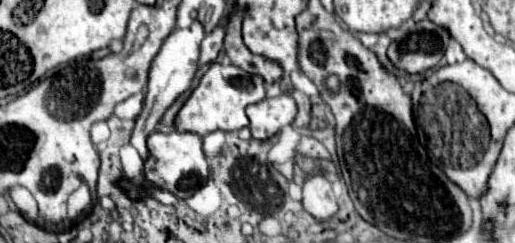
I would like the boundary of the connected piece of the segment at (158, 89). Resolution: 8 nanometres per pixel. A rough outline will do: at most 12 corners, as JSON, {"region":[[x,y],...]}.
{"region":[[202,25],[172,31],[152,61],[146,99],[130,143],[146,137],[190,87]]}

